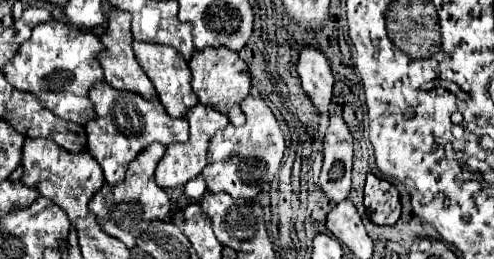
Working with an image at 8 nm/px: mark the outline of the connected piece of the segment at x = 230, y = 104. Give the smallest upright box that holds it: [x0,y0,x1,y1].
[188,46,250,126]

